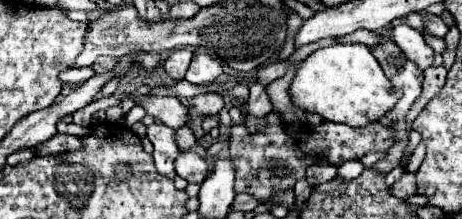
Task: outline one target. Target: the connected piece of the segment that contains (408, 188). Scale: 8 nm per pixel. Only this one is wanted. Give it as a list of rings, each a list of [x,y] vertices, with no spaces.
[[[404,172],[404,176],[396,184],[392,184],[390,188],[392,188],[392,194],[402,198],[402,200],[414,196],[416,194],[416,176],[414,176],[414,172]]]

